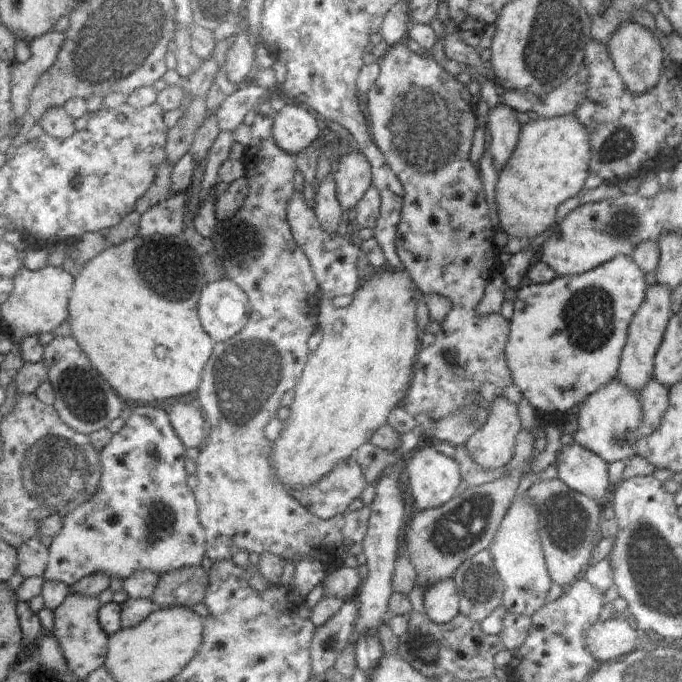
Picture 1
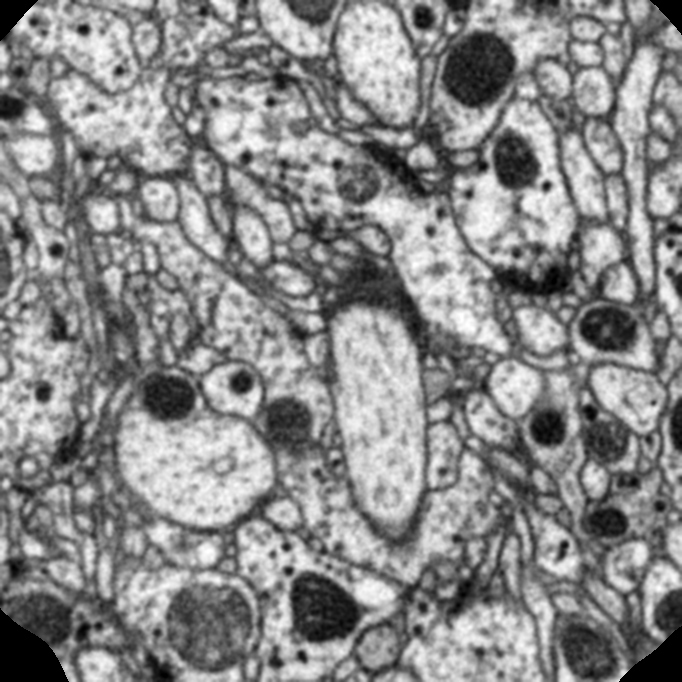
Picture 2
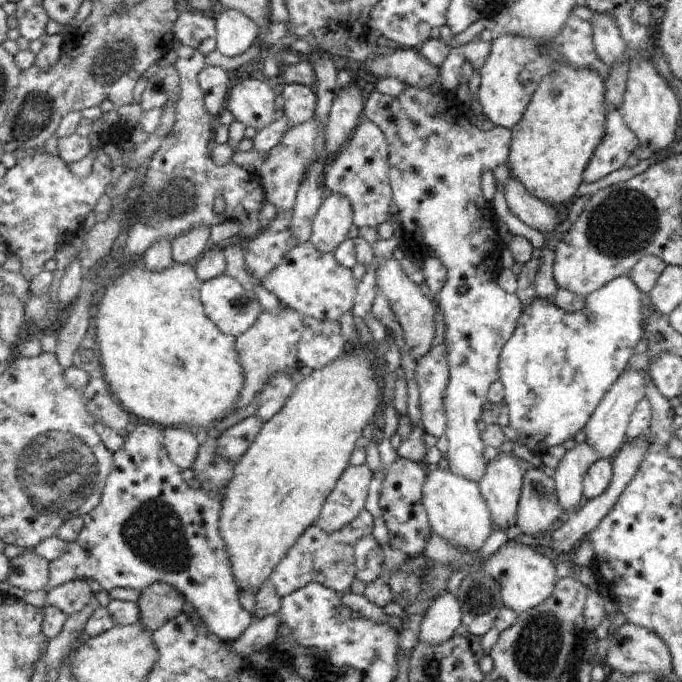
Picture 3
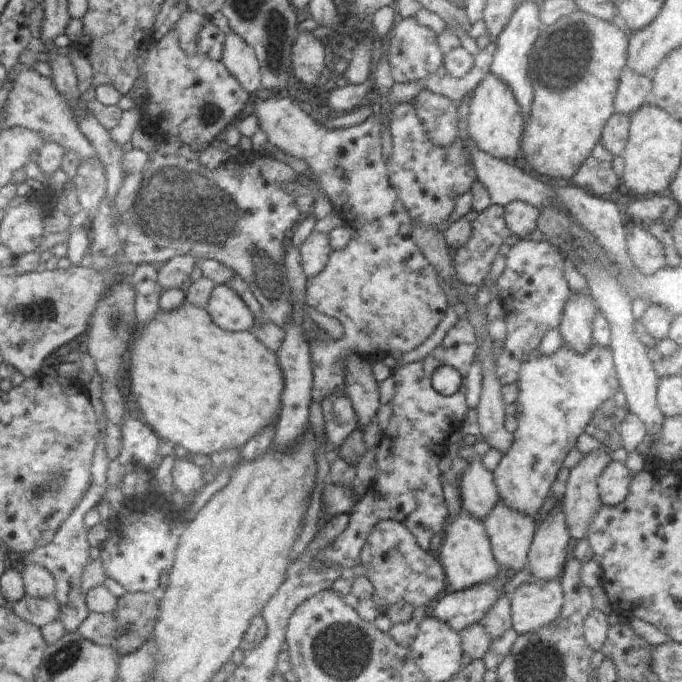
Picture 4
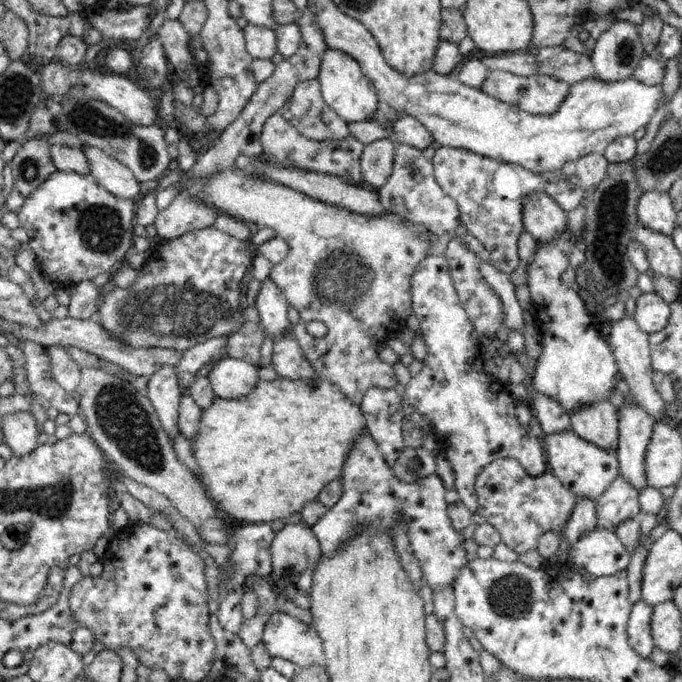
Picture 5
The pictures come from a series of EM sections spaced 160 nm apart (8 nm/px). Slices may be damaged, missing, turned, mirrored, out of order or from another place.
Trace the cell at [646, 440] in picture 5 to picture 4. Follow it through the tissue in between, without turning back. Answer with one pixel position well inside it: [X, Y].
[547, 556]

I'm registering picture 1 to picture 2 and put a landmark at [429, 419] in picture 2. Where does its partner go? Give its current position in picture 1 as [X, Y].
[357, 458]

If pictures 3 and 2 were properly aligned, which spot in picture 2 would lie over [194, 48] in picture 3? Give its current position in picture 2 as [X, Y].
[39, 214]

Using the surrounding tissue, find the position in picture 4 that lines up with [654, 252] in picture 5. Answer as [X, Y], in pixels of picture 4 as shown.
[651, 441]

